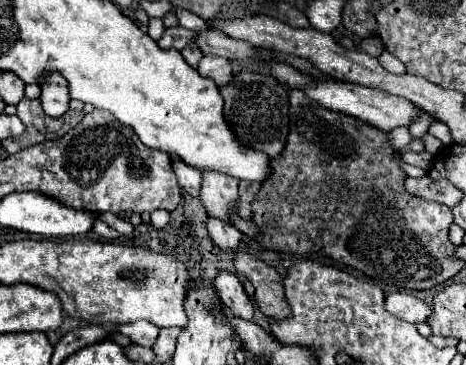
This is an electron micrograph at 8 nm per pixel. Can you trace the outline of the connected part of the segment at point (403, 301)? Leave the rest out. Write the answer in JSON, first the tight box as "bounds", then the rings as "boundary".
{"bounds":[385,293,433,323],"boundary":[[[389,293],[385,299],[385,309],[407,323],[423,323],[433,313],[433,307],[409,293]]]}

